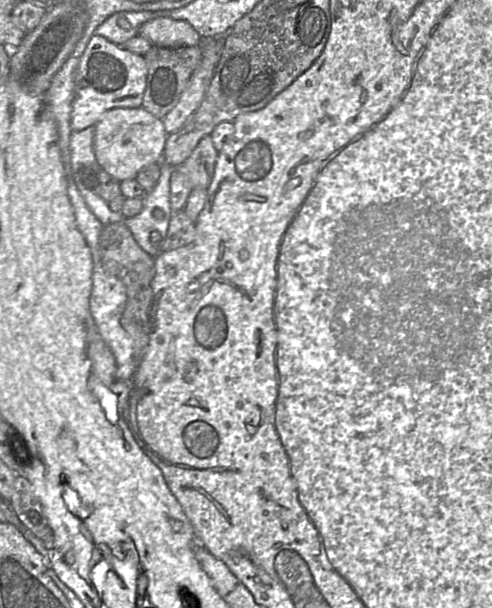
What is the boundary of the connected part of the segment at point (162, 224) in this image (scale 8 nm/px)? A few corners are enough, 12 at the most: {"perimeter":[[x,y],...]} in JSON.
{"perimeter":[[161,161],[153,190],[142,211],[124,219],[138,245],[154,258],[150,234],[165,238],[172,217],[174,167]]}

